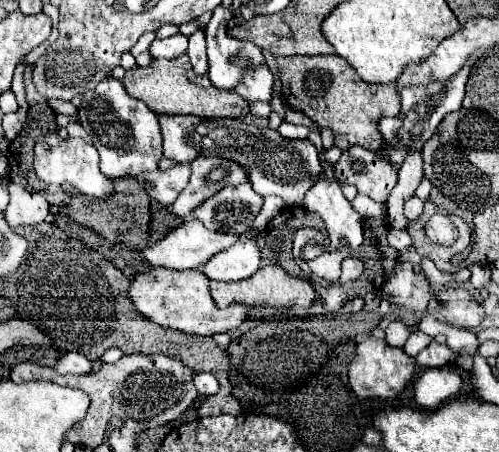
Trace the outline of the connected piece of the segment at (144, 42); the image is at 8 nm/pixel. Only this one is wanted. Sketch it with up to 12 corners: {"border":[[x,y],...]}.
{"border":[[146,31],[130,49],[134,57],[150,47],[154,41],[152,31]]}

